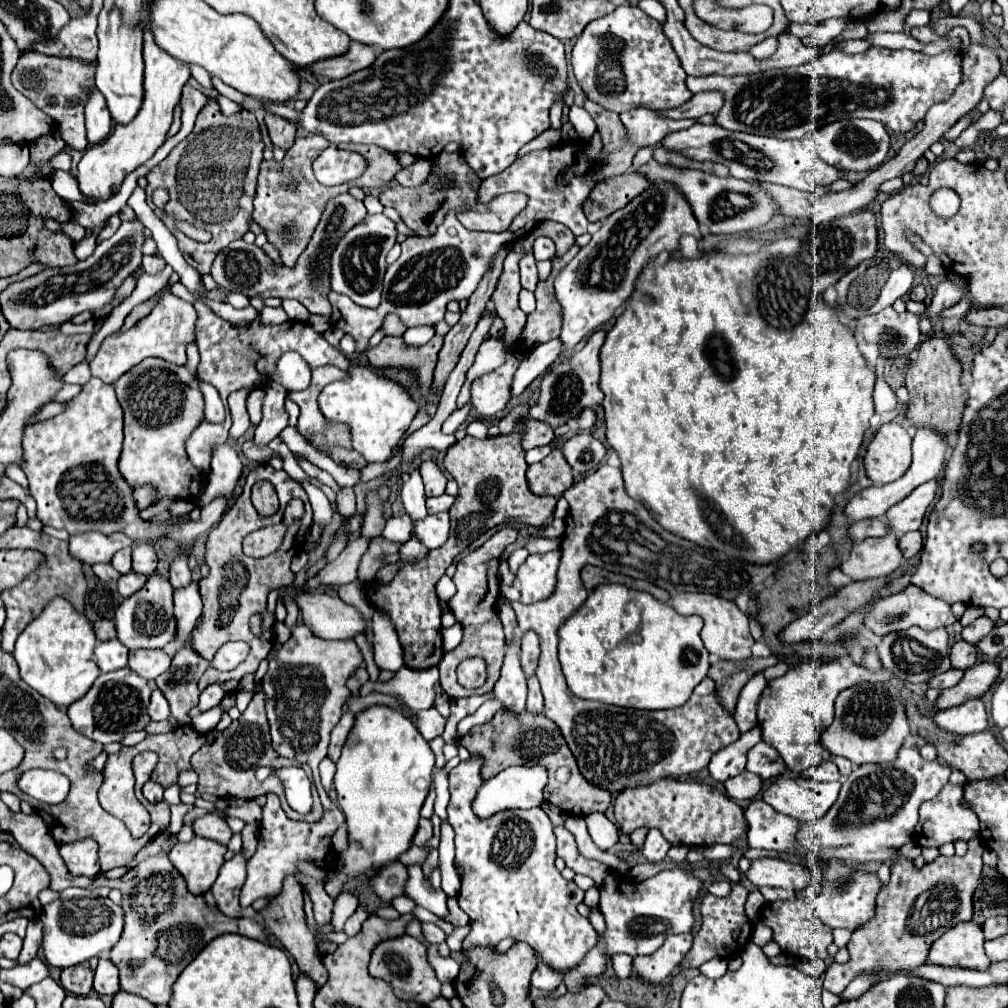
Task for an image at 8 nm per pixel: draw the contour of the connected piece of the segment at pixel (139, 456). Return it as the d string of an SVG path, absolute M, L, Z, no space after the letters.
M188 344L186 354L186 366L172 366L164 360L144 360L114 384L118 402L124 408L124 448L118 470L130 488L150 484L154 490L152 504L162 498L194 500L200 488L204 488L202 472L188 460L184 450L184 440L204 418L204 398L194 380L200 360L196 344Z

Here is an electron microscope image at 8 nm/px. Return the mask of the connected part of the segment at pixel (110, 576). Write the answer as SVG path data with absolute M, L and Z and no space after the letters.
M94 564L92 570L94 570L94 574L96 574L100 580L104 580L104 582L112 582L112 580L118 580L118 578L120 578L120 574L118 574L118 572L114 570L114 566L110 566L110 564Z

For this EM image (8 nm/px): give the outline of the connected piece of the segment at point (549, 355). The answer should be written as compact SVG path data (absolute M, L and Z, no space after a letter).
M550 340L550 342L544 342L542 346L536 346L530 354L524 356L522 364L518 366L516 374L514 374L514 380L512 380L512 396L518 396L524 392L524 388L538 376L542 376L550 366L552 362L560 356L560 340Z

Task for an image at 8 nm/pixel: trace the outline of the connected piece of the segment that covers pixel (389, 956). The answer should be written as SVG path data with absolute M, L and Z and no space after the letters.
M404 934L404 936L388 938L388 940L380 942L372 950L372 958L370 958L368 970L370 970L370 974L374 978L380 978L380 980L388 982L392 986L392 990L396 990L398 998L414 1000L414 1002L420 1002L422 1006L426 1006L434 998L440 996L440 982L438 982L432 966L426 960L426 948L414 936Z

